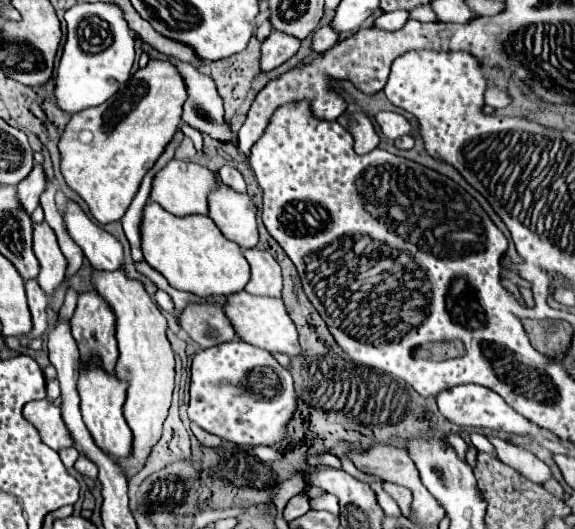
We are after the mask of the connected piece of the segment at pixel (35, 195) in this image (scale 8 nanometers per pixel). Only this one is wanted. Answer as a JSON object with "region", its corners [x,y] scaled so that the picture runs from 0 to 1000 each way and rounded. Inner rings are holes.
{"region":[[[61,316],[33,350],[30,350],[30,376],[43,403],[57,403],[57,395],[68,388],[68,372],[78,357],[78,327],[75,316]]]}

